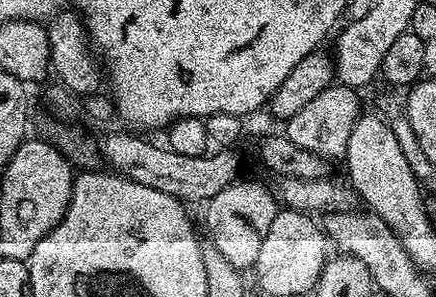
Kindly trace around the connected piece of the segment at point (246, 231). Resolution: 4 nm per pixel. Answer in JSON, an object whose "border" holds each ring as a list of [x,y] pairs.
{"border":[[[245,179],[219,190],[219,194],[204,205],[205,228],[213,239],[211,247],[219,250],[225,261],[238,270],[252,269],[256,265],[263,238],[267,238],[267,230],[271,230],[271,222],[275,222],[279,211],[279,200],[273,192]]]}

